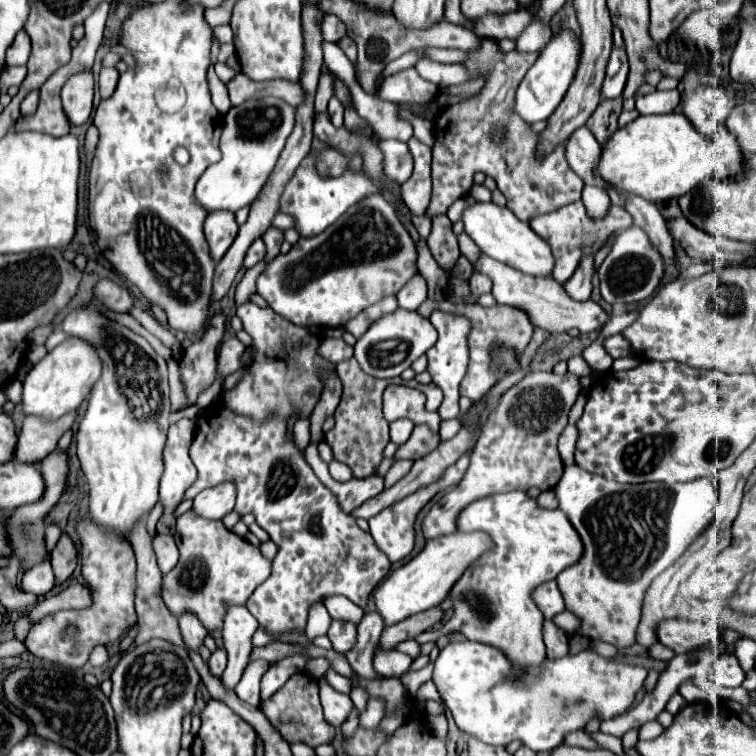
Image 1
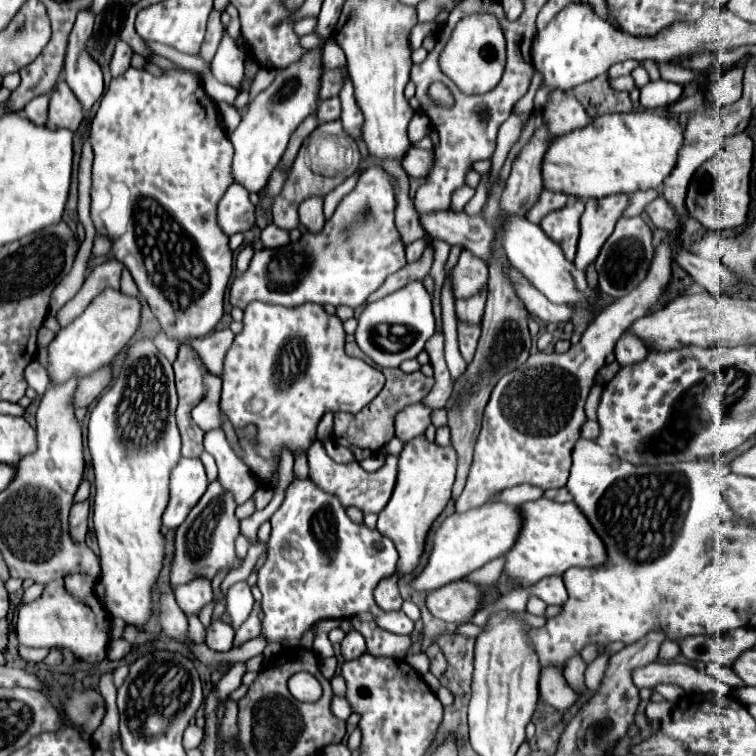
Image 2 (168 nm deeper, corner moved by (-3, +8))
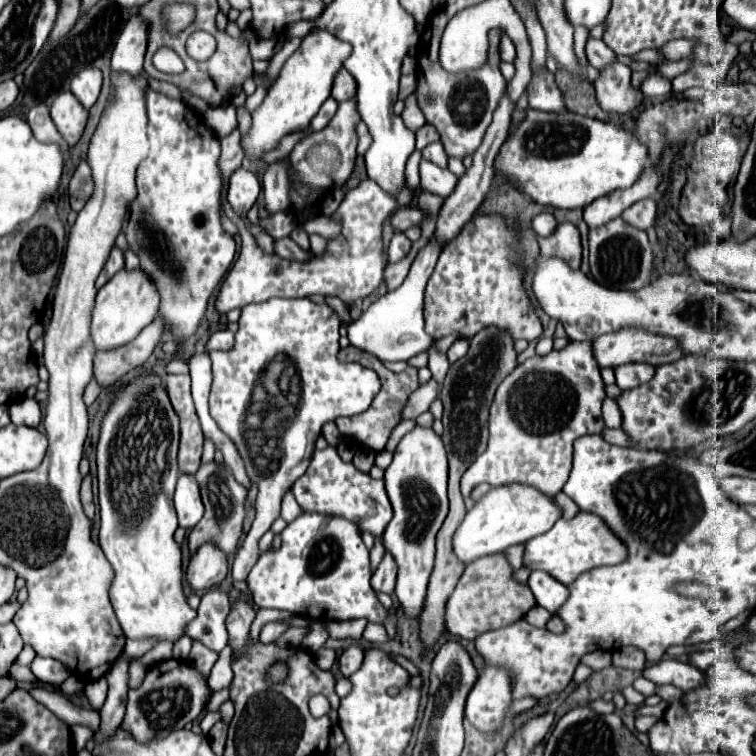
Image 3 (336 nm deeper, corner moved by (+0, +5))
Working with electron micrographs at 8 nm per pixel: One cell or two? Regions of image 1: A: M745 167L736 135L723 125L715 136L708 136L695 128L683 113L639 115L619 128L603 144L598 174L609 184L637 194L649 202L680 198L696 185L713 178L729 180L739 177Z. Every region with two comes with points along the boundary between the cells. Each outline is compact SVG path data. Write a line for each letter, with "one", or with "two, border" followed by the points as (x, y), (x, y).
A: one

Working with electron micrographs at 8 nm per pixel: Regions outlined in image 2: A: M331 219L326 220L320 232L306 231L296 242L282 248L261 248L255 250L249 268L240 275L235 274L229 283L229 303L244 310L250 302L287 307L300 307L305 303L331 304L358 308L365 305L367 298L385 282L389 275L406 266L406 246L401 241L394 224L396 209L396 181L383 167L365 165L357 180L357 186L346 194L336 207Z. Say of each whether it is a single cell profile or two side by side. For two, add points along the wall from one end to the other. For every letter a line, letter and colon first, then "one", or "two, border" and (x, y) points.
A: one

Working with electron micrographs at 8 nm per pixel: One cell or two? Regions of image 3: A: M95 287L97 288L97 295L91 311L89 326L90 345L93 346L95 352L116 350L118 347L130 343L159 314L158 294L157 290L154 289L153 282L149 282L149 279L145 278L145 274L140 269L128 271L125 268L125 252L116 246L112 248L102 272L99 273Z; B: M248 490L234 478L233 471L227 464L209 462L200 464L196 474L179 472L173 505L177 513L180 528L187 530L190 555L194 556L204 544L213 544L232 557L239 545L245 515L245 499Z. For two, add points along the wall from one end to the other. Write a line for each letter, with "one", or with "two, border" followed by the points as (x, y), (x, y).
A: two, border (125, 268), (118, 270), (97, 290)
B: two, border (195, 474), (194, 478), (198, 485), (204, 510), (195, 525), (187, 530)

